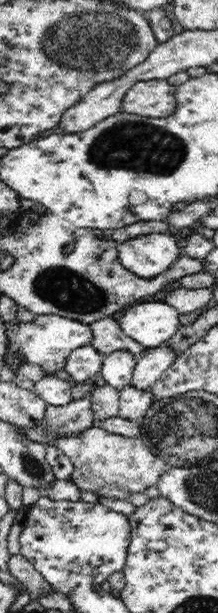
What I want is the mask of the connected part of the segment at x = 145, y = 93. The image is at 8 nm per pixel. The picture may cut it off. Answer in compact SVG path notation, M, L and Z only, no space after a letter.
M165 79L135 83L122 100L123 112L147 118L171 117L177 109L175 90Z

